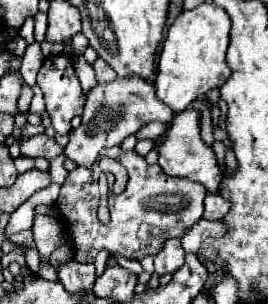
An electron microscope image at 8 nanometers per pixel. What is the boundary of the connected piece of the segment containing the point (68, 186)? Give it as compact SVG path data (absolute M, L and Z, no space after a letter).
M116 147L114 155L116 153L120 153L118 159L128 171L128 183L124 193L108 193L108 223L100 223L96 215L100 201L100 169L76 167L74 171L70 171L66 181L62 183L60 197L54 203L54 209L60 215L66 233L70 235L74 247L74 261L92 263L102 249L106 249L110 255L140 261L148 255L156 255L168 239L182 237L182 229L188 229L190 225L194 225L194 221L202 219L202 201L208 193L204 185L194 183L190 179L170 177L162 173L158 165L148 165L146 159L140 157L136 151L124 153L120 151L120 147Z

